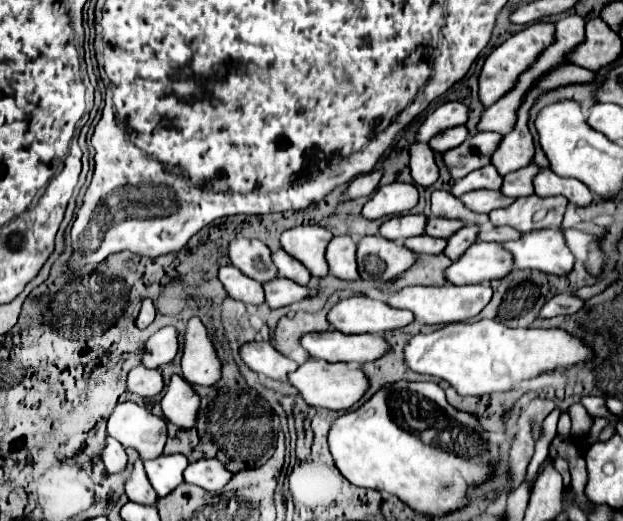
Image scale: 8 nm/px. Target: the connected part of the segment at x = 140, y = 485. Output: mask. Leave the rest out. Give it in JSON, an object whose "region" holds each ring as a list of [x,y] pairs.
{"region":[[[137,460],[133,464],[131,476],[125,480],[125,494],[127,494],[129,500],[135,500],[139,504],[155,504],[155,500],[157,500],[155,490],[149,484],[149,478],[147,478],[147,474],[143,470],[141,460]]]}

